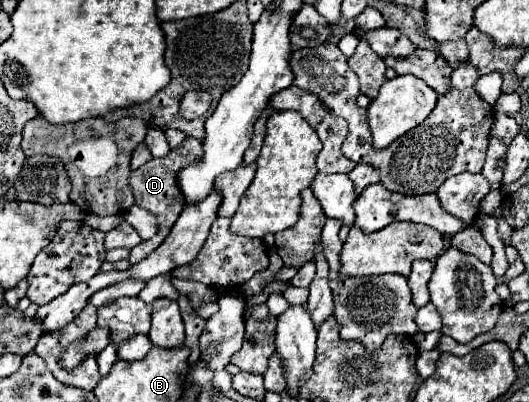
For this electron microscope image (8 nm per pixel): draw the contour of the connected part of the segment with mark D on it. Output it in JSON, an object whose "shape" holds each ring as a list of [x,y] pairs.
{"shape":[[[185,138],[181,146],[177,146],[177,148],[173,148],[169,152],[169,156],[165,156],[165,158],[153,158],[151,162],[147,162],[141,168],[137,168],[137,170],[131,172],[129,184],[131,184],[133,196],[135,196],[135,204],[141,206],[141,208],[145,208],[145,210],[151,210],[157,216],[157,220],[159,220],[159,232],[151,240],[145,240],[145,242],[141,242],[139,246],[135,246],[131,250],[131,256],[129,256],[131,266],[137,264],[137,262],[141,262],[141,258],[147,258],[167,238],[169,230],[173,228],[175,220],[179,218],[179,214],[181,214],[181,210],[185,206],[185,200],[181,198],[181,190],[177,190],[177,184],[175,184],[177,170],[183,170],[185,166],[189,166],[189,162],[195,162],[197,158],[201,158],[201,142],[195,140],[195,138]]]}

